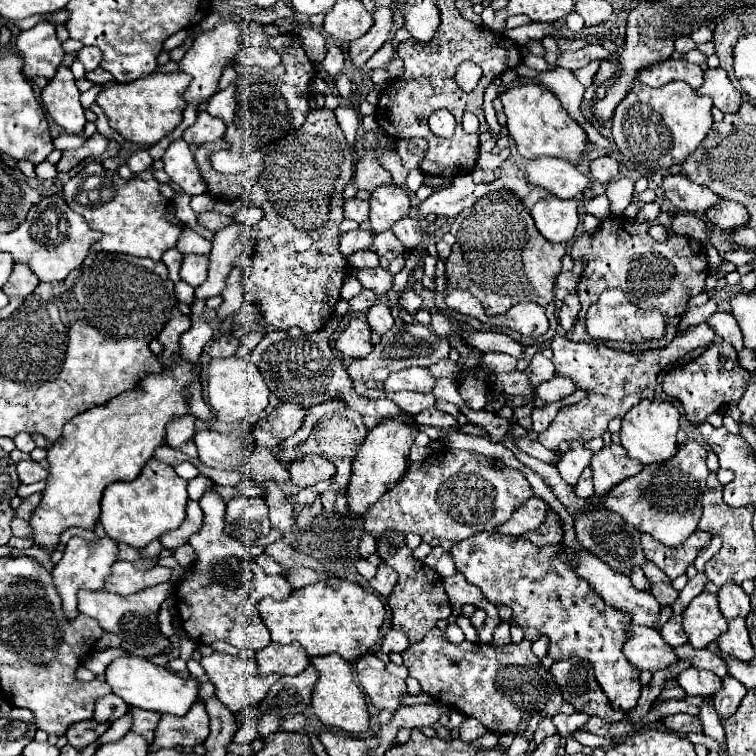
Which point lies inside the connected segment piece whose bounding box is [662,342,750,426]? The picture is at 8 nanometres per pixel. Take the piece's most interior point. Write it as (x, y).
(714, 379)

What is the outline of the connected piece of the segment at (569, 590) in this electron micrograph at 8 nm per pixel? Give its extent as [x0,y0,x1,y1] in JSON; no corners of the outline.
[450,532,642,712]

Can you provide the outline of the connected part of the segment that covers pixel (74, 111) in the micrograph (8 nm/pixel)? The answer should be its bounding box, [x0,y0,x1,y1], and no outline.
[42,66,86,134]

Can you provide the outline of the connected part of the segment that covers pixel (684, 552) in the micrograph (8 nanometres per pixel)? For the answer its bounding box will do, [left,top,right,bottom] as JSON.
[642,530,712,580]

